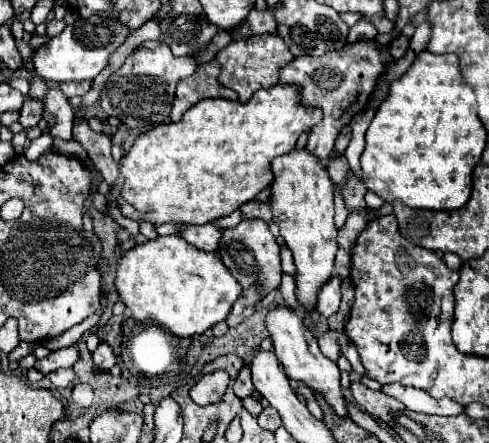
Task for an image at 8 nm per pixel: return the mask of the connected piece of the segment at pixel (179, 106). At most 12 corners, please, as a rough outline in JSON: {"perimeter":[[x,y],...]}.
{"perimeter":[[219,61],[199,65],[177,83],[171,121],[201,99],[237,99],[223,87]]}

